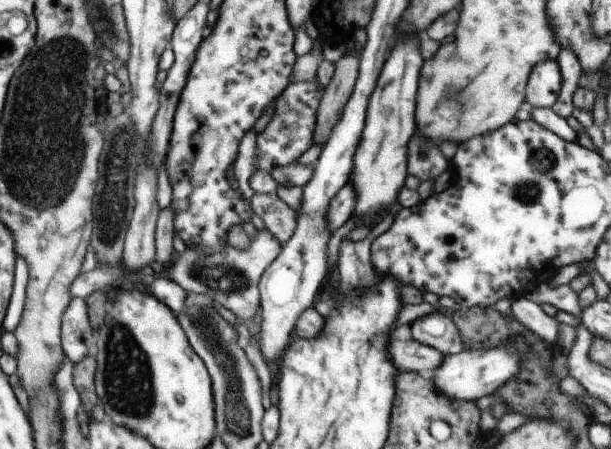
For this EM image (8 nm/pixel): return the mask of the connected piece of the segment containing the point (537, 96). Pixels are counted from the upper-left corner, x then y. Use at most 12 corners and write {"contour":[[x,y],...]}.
{"contour":[[557,60],[533,67],[525,106],[551,108],[562,74]]}

